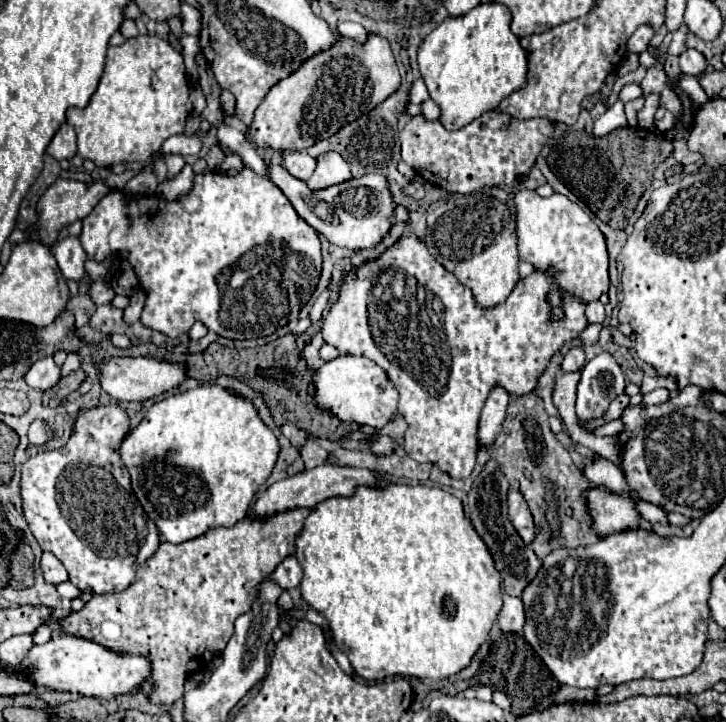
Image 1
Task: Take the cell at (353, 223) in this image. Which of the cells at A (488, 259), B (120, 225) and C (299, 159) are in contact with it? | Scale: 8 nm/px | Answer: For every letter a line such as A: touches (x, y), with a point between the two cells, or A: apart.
A: apart
B: touches (292, 205)
C: touches (292, 174)

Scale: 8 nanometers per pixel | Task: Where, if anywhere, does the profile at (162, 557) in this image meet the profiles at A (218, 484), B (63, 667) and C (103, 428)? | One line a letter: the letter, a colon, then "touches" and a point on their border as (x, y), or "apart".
A: touches (205, 532)
B: touches (118, 652)
C: touches (135, 576)

